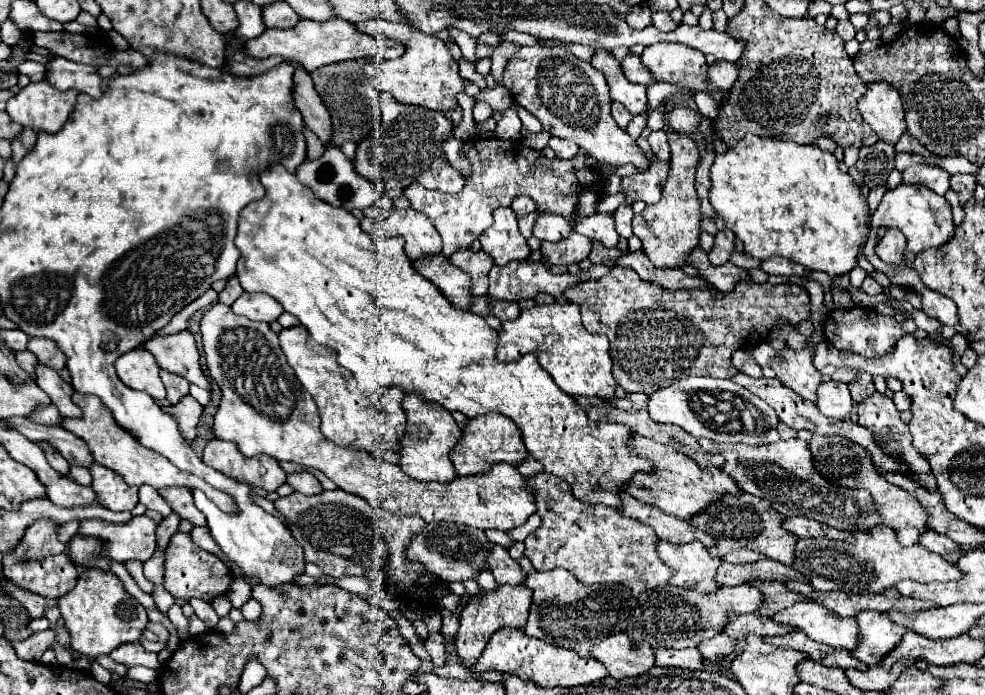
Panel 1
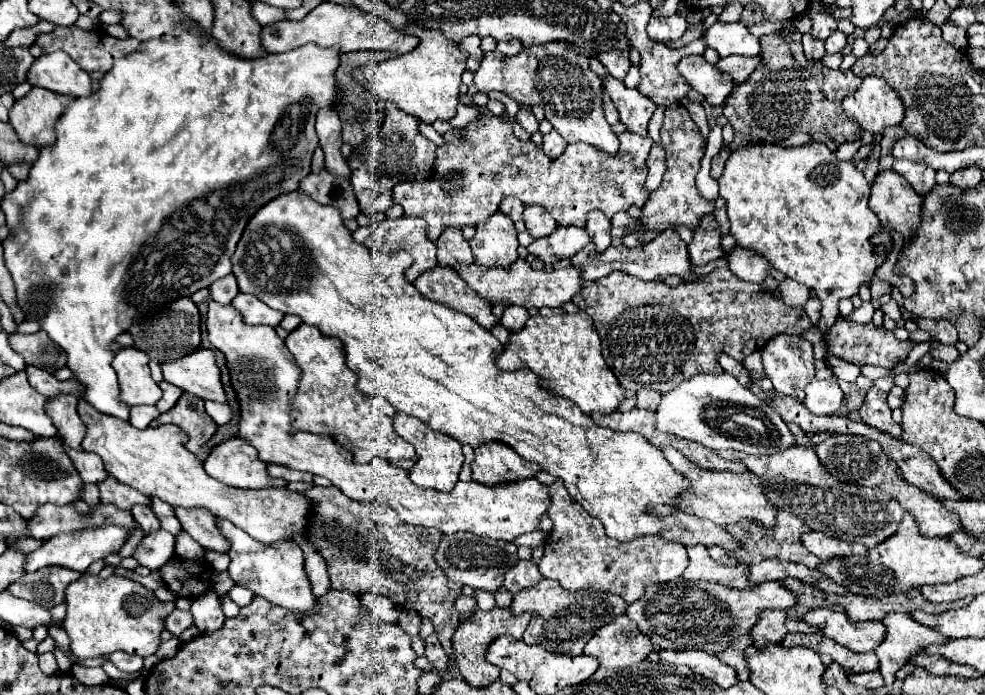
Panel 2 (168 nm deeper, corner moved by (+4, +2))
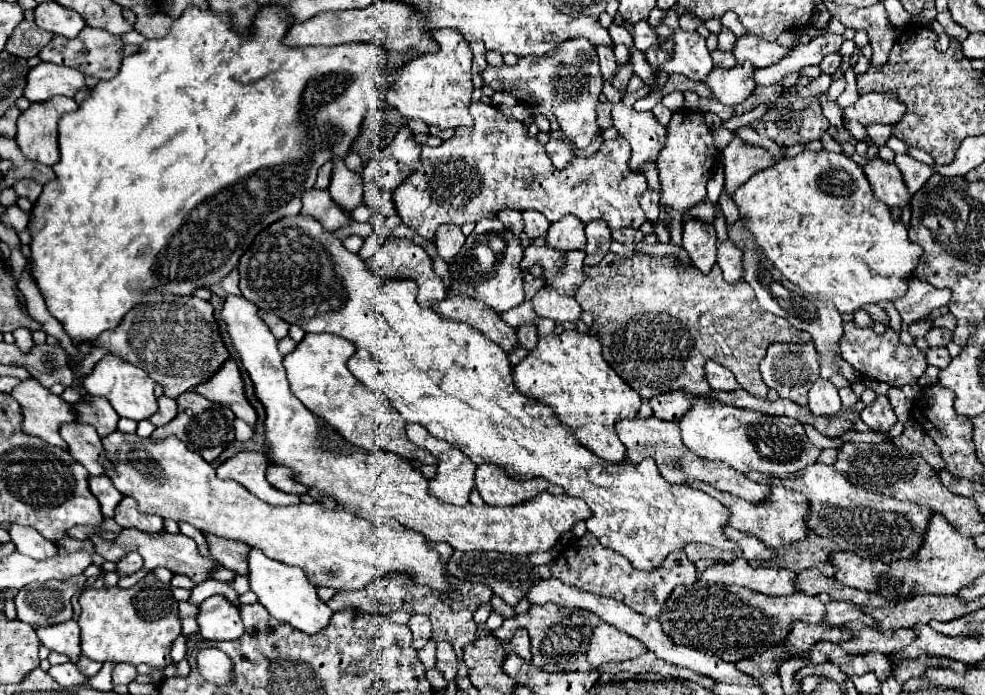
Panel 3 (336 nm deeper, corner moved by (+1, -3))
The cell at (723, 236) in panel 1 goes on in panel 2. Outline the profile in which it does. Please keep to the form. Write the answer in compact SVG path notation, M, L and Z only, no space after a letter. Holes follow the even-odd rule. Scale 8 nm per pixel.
M713 214L703 216L699 228L693 232L693 242L687 248L689 248L689 258L695 266L705 266L711 260L723 256L721 232Z

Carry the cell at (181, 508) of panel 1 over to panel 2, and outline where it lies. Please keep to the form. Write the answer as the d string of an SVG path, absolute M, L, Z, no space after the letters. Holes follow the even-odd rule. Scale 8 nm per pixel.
M173 508L179 518L183 530L197 540L203 548L215 552L227 552L227 540L215 526L215 516L207 512L207 508Z

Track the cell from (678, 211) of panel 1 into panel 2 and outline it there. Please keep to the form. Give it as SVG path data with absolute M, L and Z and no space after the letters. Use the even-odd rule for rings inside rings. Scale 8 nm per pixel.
M683 104L667 106L661 126L661 144L667 152L667 170L661 186L655 192L651 192L647 204L641 208L639 230L635 234L665 232L667 228L675 230L679 226L687 226L689 230L695 230L699 226L699 220L705 216L705 212L713 212L713 202L705 202L695 186L695 176L699 172L699 162L705 150L705 138L699 134L697 124L691 120Z

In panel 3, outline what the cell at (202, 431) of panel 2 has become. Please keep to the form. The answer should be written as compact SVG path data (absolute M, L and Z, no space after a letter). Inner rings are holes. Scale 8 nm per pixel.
M186 391L178 397L178 415L170 423L156 427L152 433L154 439L164 439L170 435L178 437L188 449L194 449L196 453L202 453L214 447L226 449L234 441L234 413L228 407L212 403L194 391Z

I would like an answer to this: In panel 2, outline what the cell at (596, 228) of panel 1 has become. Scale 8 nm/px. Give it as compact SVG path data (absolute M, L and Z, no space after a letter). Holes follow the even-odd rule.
M599 210L591 212L587 216L585 230L589 232L597 252L605 252L611 246L611 222L603 212L599 212Z

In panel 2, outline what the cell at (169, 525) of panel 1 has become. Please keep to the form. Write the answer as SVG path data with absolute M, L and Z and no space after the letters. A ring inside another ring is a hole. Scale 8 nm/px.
M163 528L155 532L147 532L143 540L139 542L133 558L141 566L147 566L149 570L157 570L163 564L167 564L175 554L175 538L169 532L163 532Z

